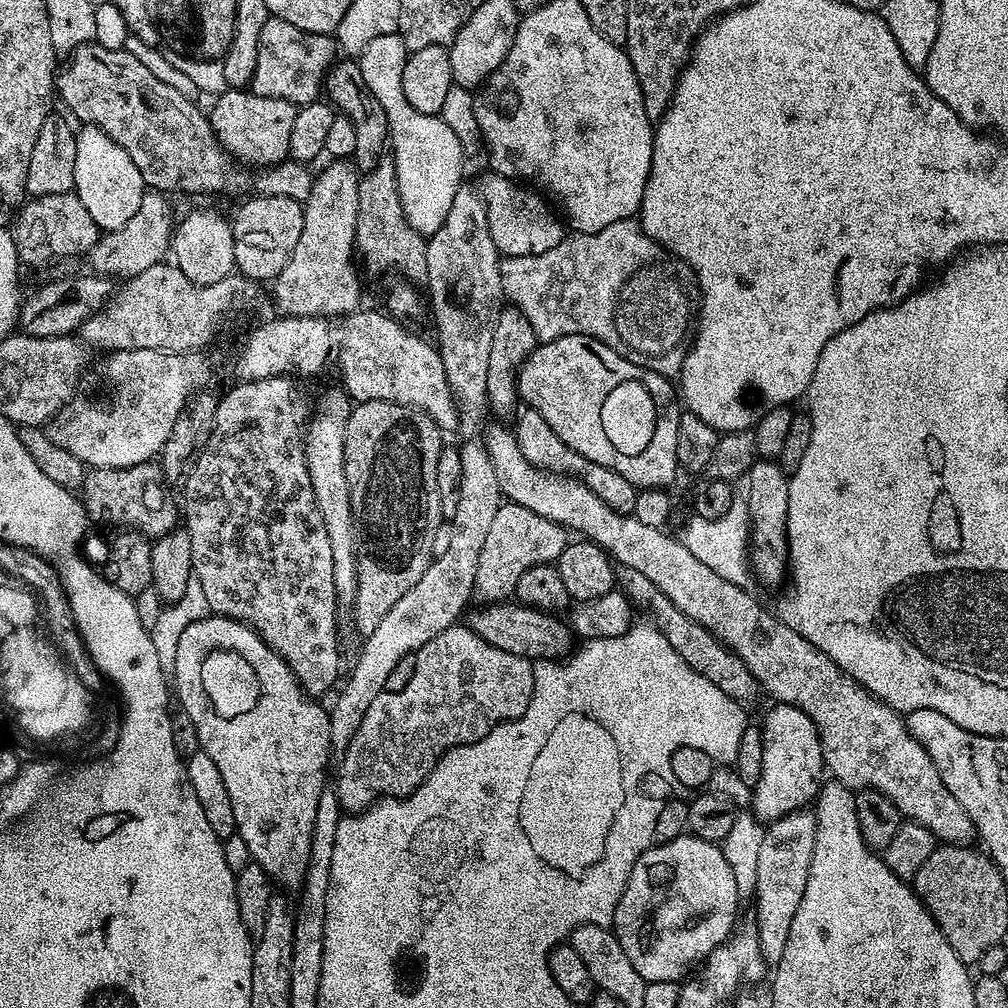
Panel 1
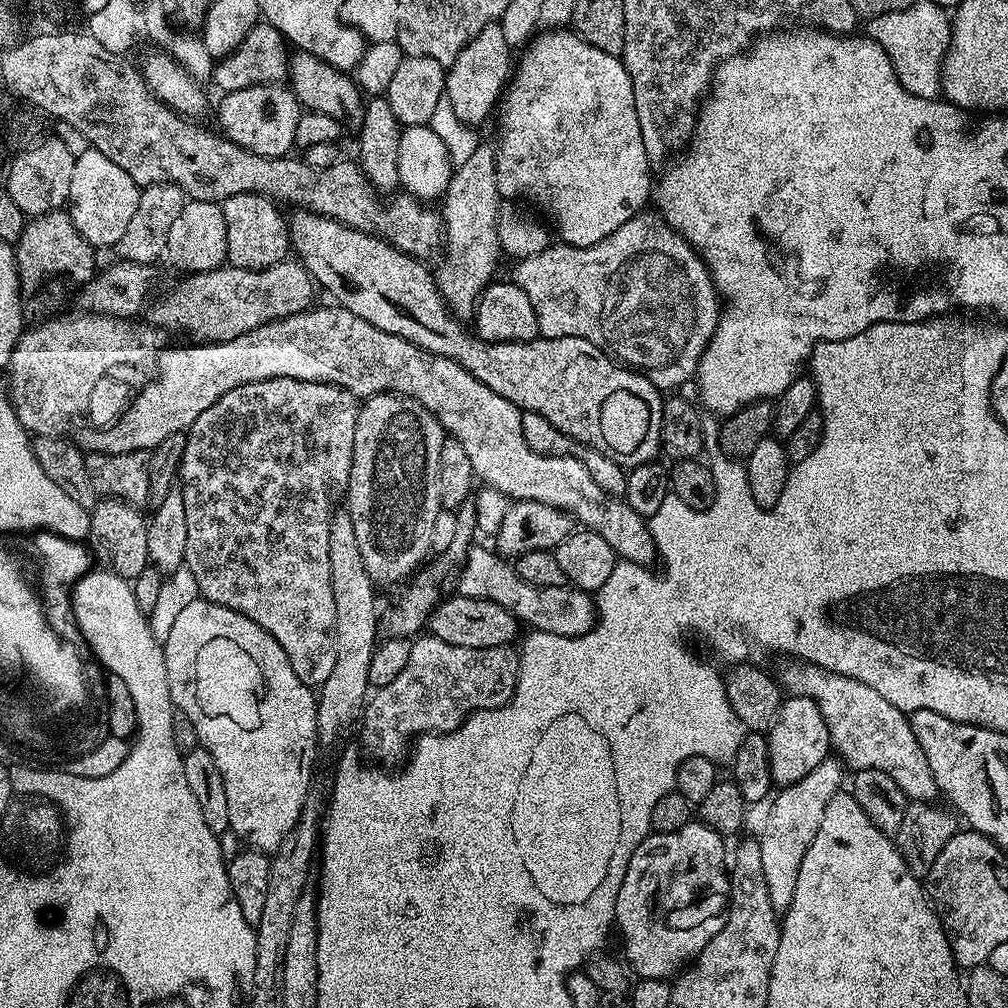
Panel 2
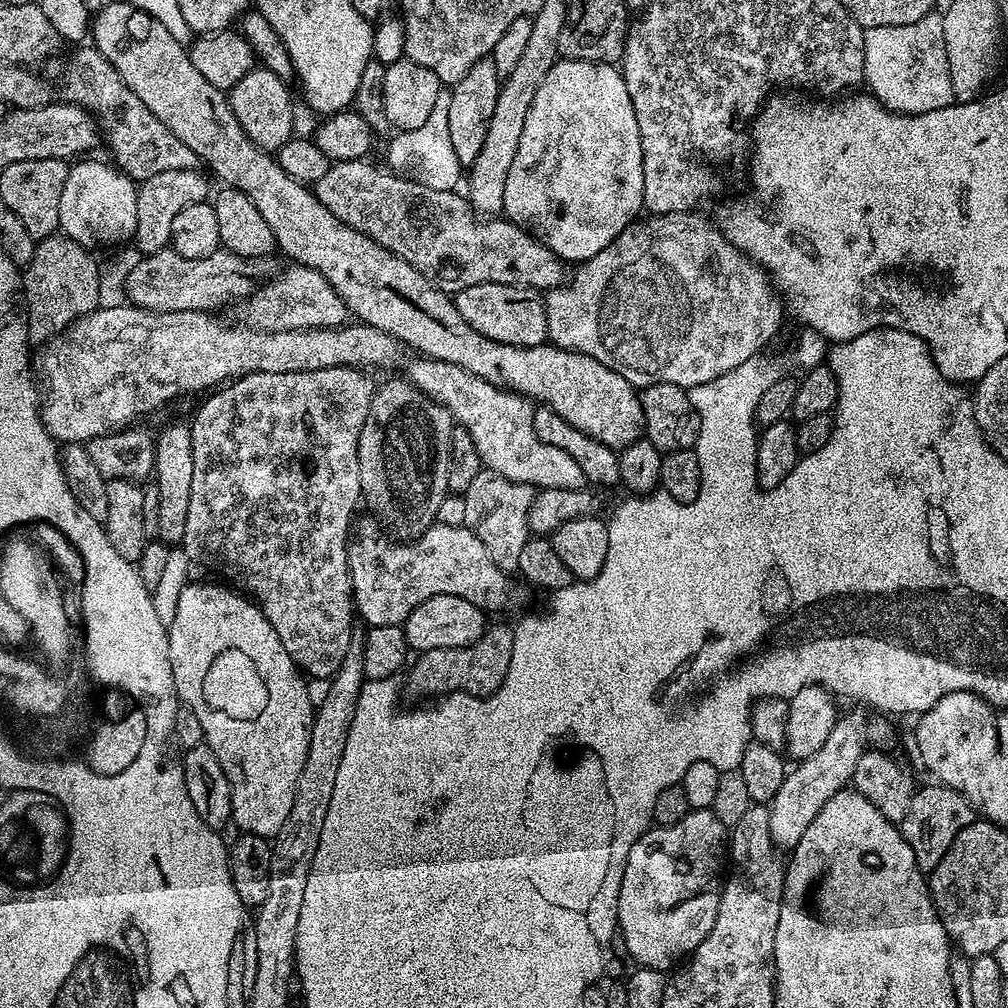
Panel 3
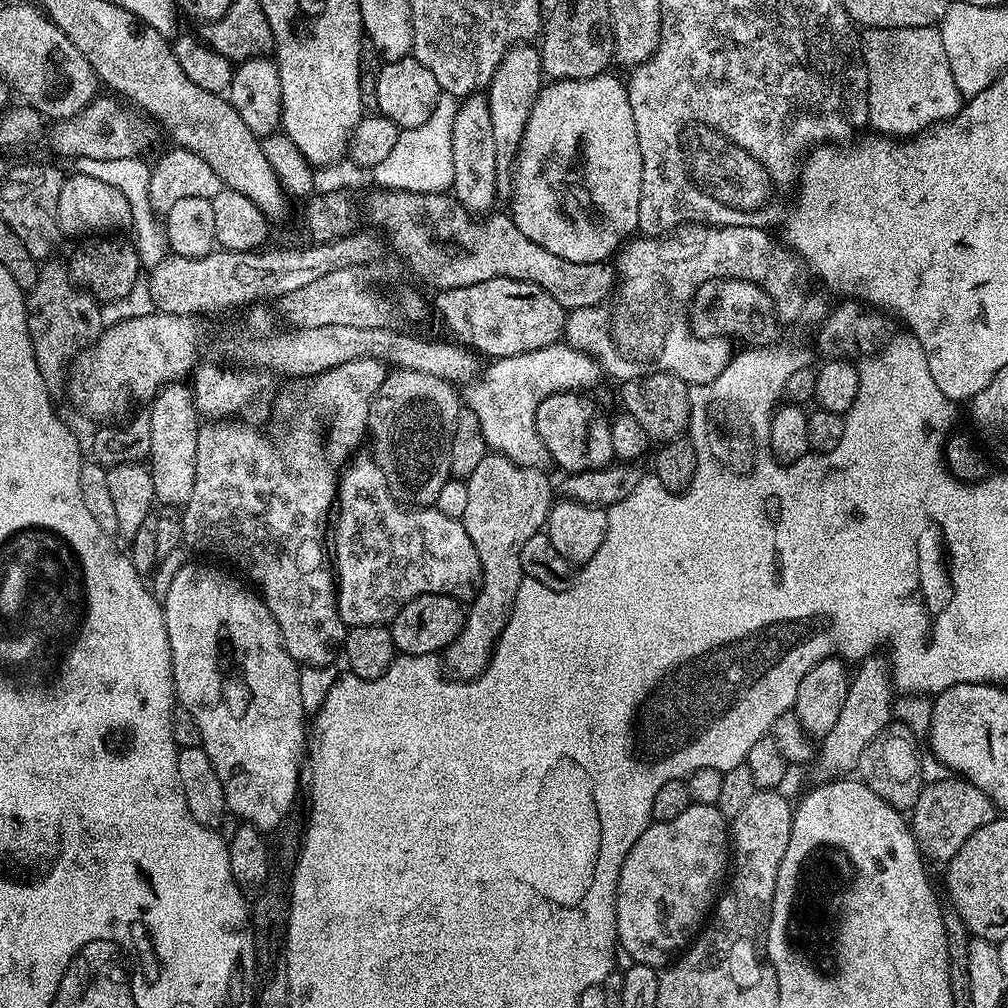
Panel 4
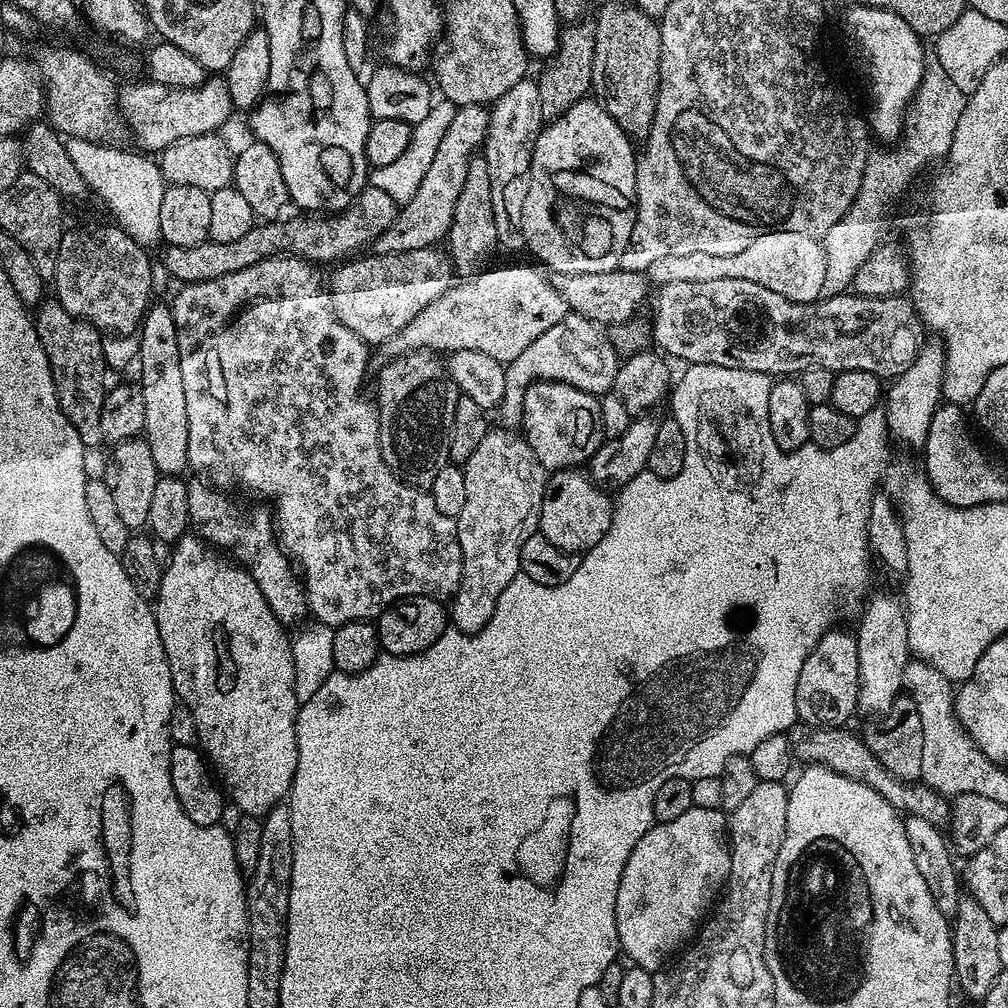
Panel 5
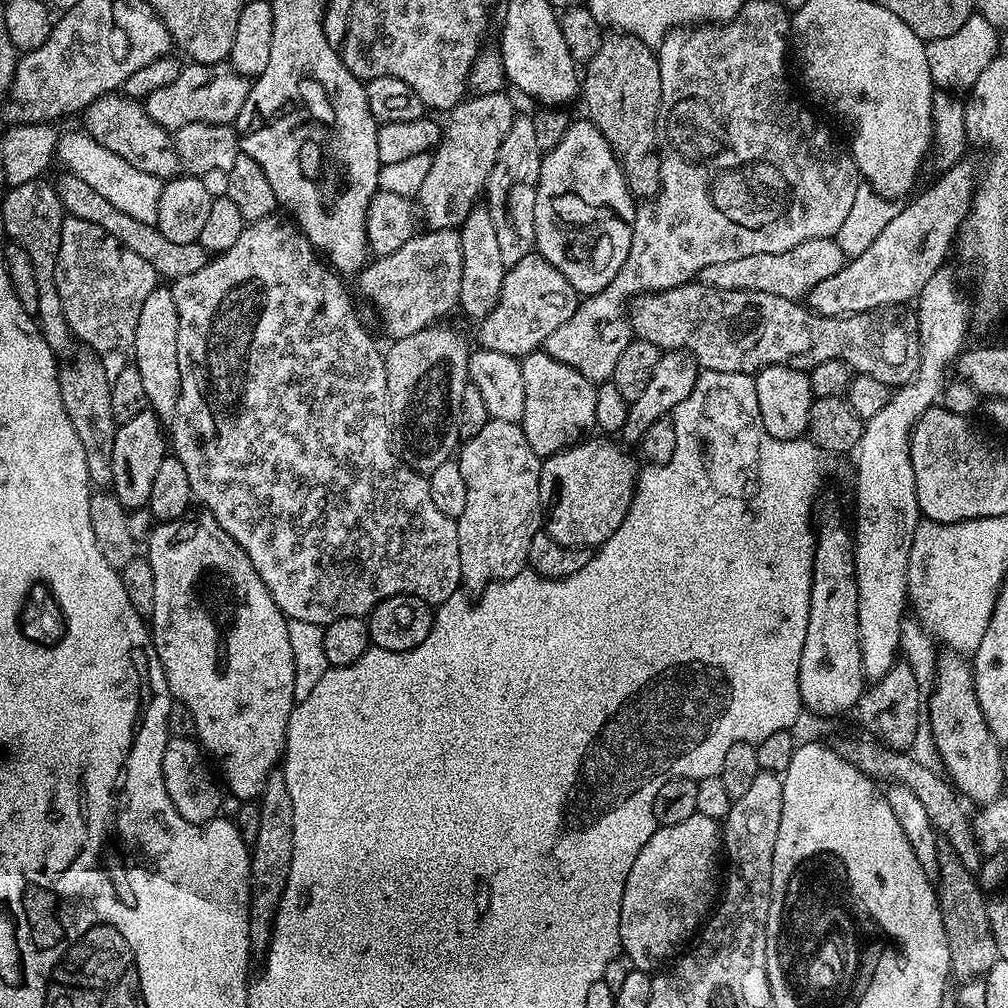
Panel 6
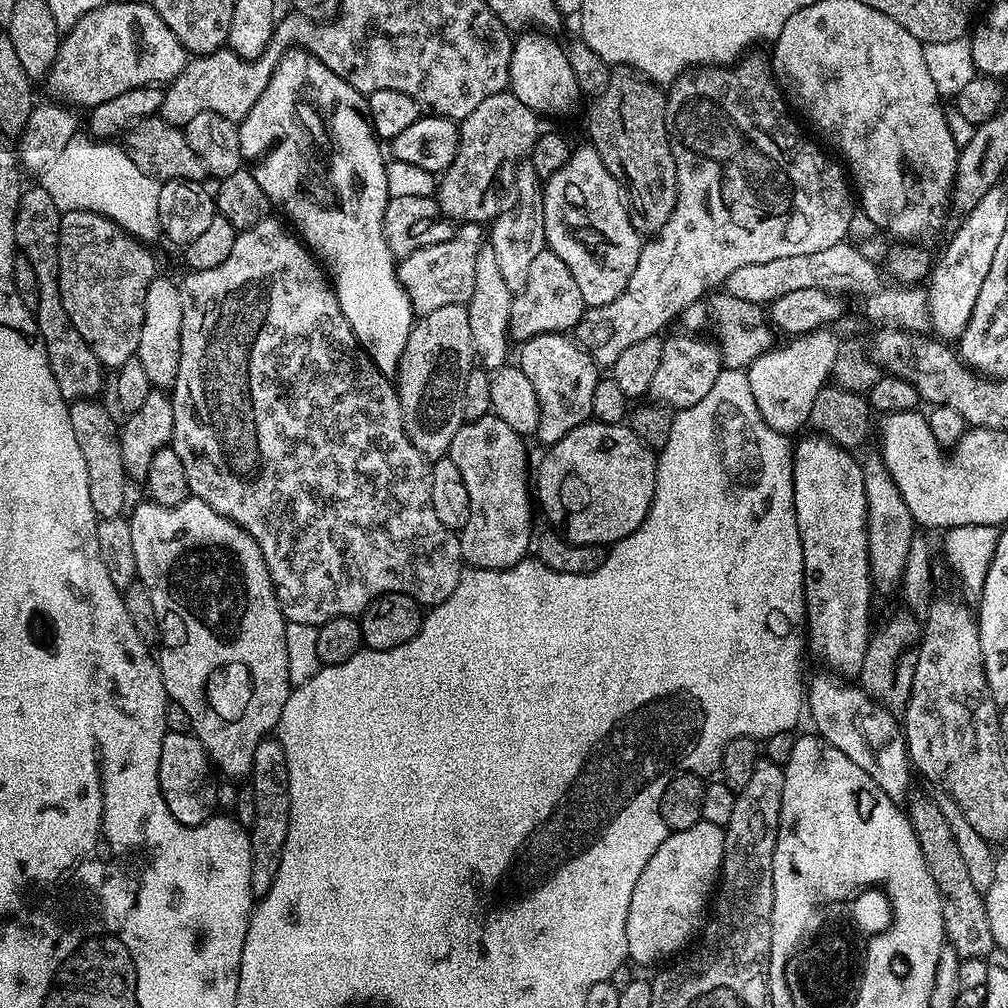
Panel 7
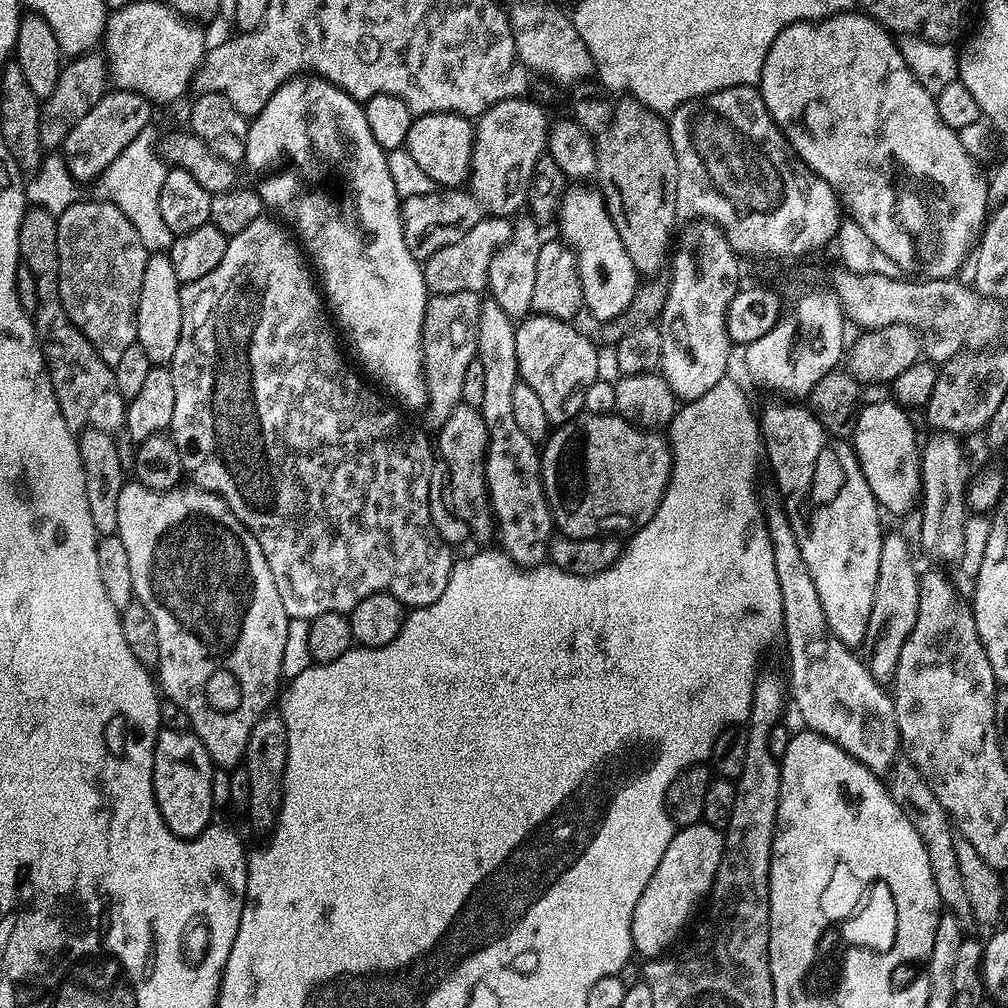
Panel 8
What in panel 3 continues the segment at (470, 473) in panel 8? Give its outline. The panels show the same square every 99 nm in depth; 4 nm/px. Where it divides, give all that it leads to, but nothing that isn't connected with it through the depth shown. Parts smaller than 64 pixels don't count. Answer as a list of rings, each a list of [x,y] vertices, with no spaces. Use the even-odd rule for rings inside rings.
[[[481,470],[462,495],[466,502],[467,528],[486,546],[494,566],[503,572],[515,573],[522,546],[530,539],[528,511],[534,495],[532,485],[510,482],[510,478],[502,478],[502,474]],[[500,624],[492,628],[491,625],[484,635],[478,638],[478,642],[465,648],[419,653],[407,669],[407,672],[409,671],[408,688],[420,696],[433,696],[432,698],[449,694],[467,694],[487,698],[498,690],[498,686],[502,686],[502,678],[506,678],[506,670],[510,666],[511,649],[512,628],[508,626],[503,628]]]

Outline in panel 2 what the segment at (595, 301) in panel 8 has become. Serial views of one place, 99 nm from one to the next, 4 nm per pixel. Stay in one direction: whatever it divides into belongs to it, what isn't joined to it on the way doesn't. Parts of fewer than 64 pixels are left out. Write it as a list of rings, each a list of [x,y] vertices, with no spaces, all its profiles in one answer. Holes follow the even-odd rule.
[[[572,30],[541,31],[523,49],[523,52],[524,57],[521,60],[519,57],[510,77],[510,83],[502,96],[504,113],[500,116],[500,144],[495,145],[498,190],[501,197],[521,196],[522,199],[529,200],[530,203],[537,204],[540,208],[545,208],[548,211],[549,218],[556,223],[556,232],[560,235],[557,237],[563,243],[575,248],[594,246],[598,242],[602,242],[602,238],[614,234],[614,230],[618,230],[618,226],[622,226],[622,222],[630,222],[630,218],[634,218],[640,212],[645,211],[647,204],[644,203],[647,200],[649,203],[654,192],[654,176],[652,180],[654,164],[653,161],[648,159],[646,146],[642,146],[642,126],[638,126],[638,110],[634,106],[634,86],[630,82],[630,74],[620,56],[611,56],[602,50],[598,50],[598,46],[590,46]]]

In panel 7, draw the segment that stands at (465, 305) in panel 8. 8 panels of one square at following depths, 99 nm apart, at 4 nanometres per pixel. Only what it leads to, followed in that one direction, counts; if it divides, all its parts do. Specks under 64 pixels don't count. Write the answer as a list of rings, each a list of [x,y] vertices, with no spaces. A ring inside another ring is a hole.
[[[464,304],[438,306],[438,310],[423,313],[413,323],[395,366],[394,383],[408,441],[425,458],[439,458],[447,453],[462,423],[462,386],[473,366],[470,320]]]

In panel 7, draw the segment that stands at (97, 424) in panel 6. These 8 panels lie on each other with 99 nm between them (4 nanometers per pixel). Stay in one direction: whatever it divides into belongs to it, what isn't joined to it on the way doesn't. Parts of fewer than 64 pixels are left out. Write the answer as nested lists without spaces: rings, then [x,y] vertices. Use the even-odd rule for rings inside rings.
[[[96,398],[87,400],[73,400],[68,405],[70,414],[70,426],[74,430],[74,438],[78,441],[78,447],[82,449],[82,458],[86,462],[86,482],[90,485],[90,506],[94,506],[97,517],[101,520],[114,518],[125,510],[124,499],[128,496],[128,484],[130,477],[122,462],[122,446],[120,445],[120,430],[117,421],[112,421],[112,416],[100,405]]]

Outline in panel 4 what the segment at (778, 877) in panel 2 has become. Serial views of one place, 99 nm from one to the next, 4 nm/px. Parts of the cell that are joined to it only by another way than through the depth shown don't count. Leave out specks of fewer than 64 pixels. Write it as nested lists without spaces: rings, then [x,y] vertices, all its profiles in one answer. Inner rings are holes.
[[[880,654],[863,657],[857,663],[860,665],[854,668],[851,673],[846,702],[842,702],[842,714],[838,714],[838,722],[834,722],[832,729],[822,737],[818,744],[818,764],[820,760],[820,768],[825,772],[825,777],[840,778],[845,774],[851,773],[848,771],[851,768],[853,771],[859,765],[862,750],[866,750],[866,746],[870,746],[870,742],[874,742],[876,735],[885,731],[888,725],[893,723],[894,676],[890,671],[889,661],[885,657],[884,660],[880,657]]]

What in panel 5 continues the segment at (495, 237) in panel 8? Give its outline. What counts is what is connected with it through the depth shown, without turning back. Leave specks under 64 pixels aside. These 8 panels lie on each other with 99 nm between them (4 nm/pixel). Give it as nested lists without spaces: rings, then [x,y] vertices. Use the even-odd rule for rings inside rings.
[[[436,246],[385,256],[364,254],[337,268],[340,269],[332,280],[330,276],[330,295],[336,317],[342,326],[354,330],[369,346],[379,346],[394,338],[394,334],[418,318],[434,298],[442,298],[454,283],[451,259]]]

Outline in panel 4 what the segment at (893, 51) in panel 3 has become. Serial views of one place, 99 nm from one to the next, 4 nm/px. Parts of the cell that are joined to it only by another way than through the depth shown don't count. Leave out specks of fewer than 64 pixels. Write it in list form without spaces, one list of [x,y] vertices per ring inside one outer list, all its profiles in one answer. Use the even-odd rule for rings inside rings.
[[[936,26],[917,28],[897,28],[889,31],[888,56],[877,54],[868,65],[868,123],[873,133],[885,138],[911,138],[933,124],[943,124],[945,120],[958,115],[962,107],[962,97],[958,86],[954,86],[954,74],[950,74],[950,61],[942,47],[942,34]]]

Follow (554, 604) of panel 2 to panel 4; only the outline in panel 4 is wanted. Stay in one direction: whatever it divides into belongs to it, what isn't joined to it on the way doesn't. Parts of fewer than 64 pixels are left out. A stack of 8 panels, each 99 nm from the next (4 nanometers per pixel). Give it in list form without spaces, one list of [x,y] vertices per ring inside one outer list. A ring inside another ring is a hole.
[[[353,455],[339,473],[334,523],[330,528],[330,563],[336,582],[336,609],[342,622],[346,626],[387,625],[402,605],[422,594],[446,594],[461,602],[471,601],[480,586],[480,563],[463,520],[446,518],[446,514],[434,506],[401,504],[392,495],[382,470],[371,455],[360,455]]]

